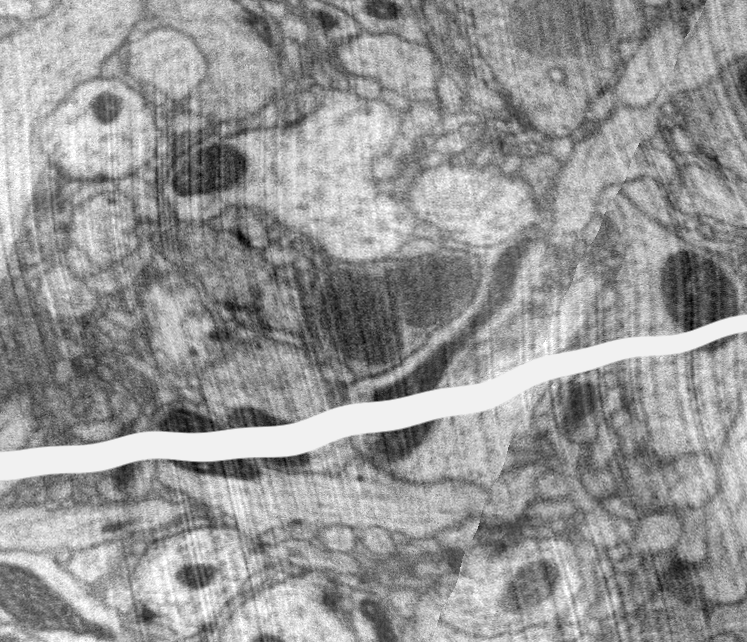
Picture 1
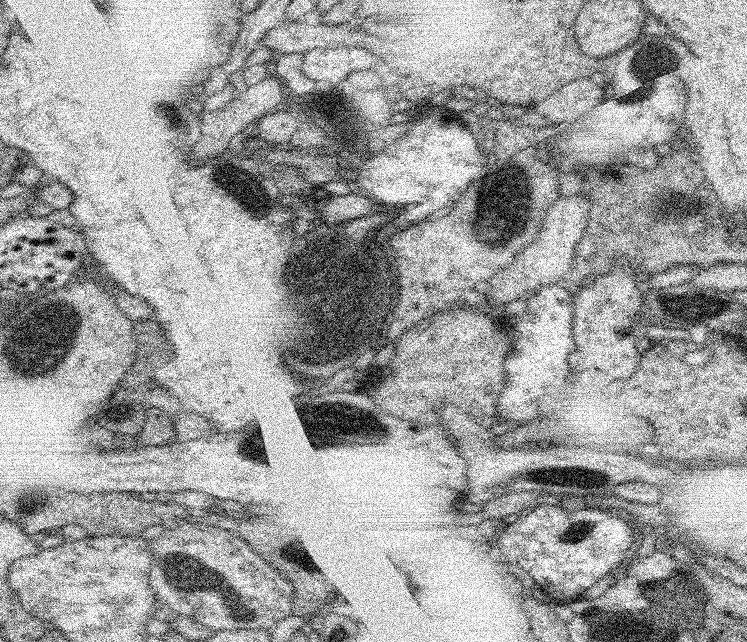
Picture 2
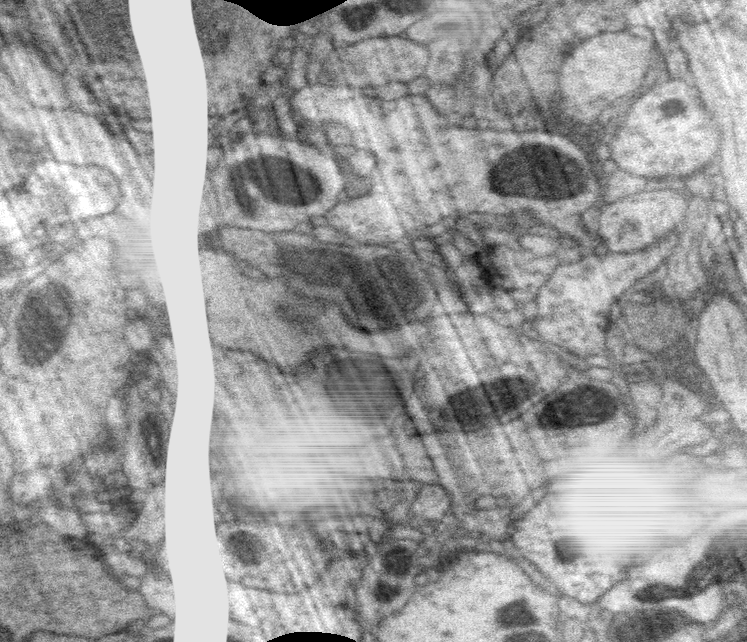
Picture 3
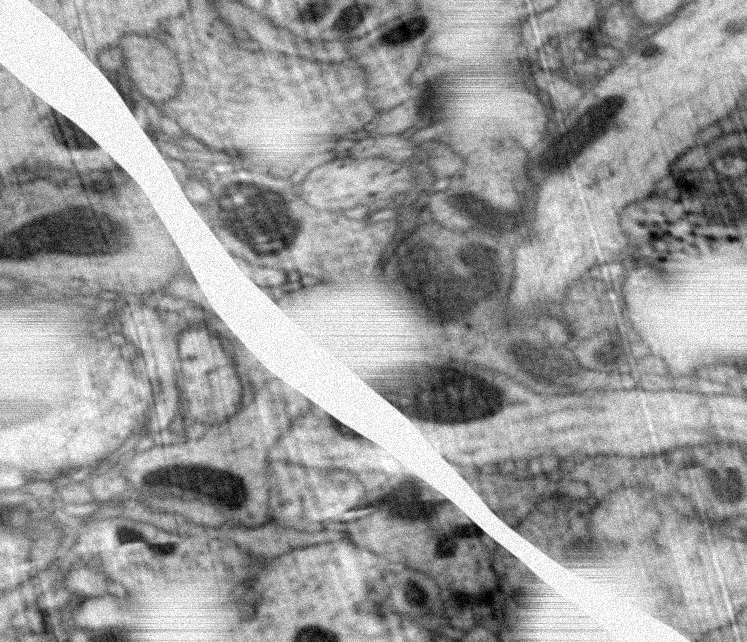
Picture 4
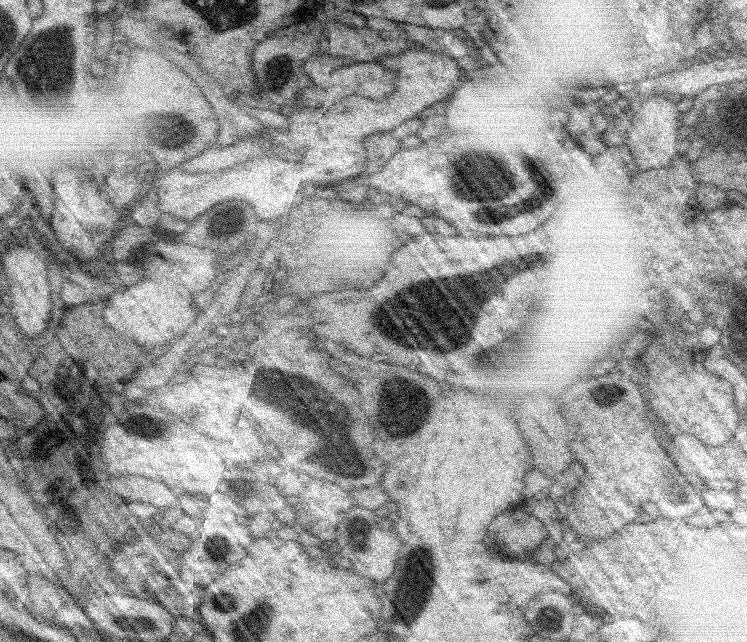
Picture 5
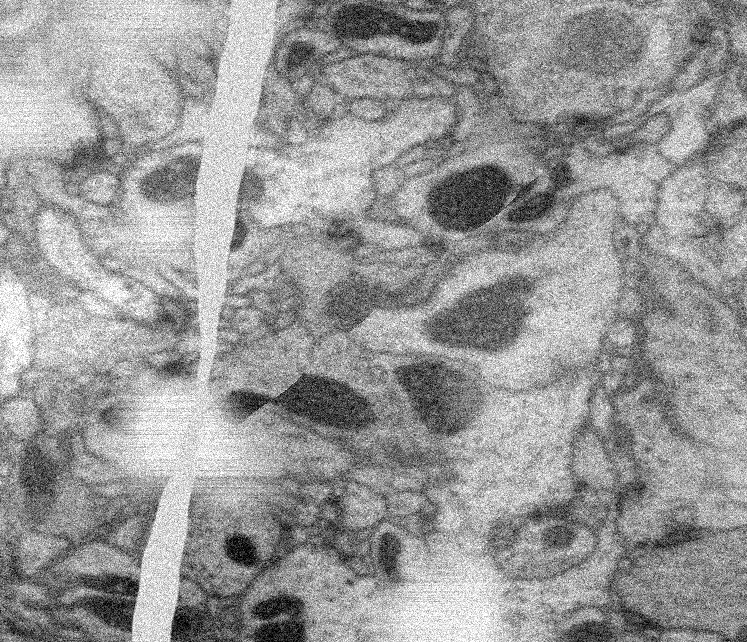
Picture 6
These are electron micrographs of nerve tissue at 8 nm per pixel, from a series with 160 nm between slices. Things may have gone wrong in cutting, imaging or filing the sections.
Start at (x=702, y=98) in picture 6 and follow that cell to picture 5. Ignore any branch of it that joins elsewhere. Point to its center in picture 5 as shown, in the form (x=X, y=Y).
(x=653, y=137)

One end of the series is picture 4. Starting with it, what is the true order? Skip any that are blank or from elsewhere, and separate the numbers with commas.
4, 2, 1, 3, 6, 5

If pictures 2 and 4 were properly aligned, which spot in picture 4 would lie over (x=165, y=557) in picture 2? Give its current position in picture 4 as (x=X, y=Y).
(x=593, y=536)

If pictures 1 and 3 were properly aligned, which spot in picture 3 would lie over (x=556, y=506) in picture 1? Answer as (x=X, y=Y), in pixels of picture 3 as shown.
(x=218, y=491)

